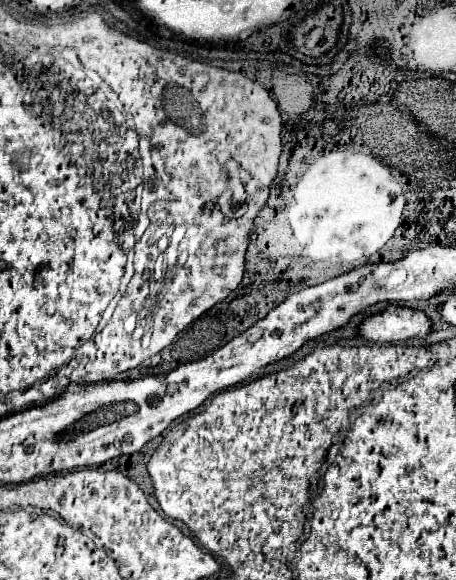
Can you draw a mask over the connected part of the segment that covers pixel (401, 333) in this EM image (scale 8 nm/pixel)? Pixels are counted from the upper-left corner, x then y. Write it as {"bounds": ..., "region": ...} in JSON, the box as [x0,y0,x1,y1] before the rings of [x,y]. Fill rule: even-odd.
{"bounds":[359,305,433,345],"region":[[[389,305],[387,311],[383,311],[381,315],[367,317],[361,323],[359,333],[367,341],[387,345],[409,341],[415,337],[425,339],[431,333],[431,327],[433,323],[423,311]]]}

